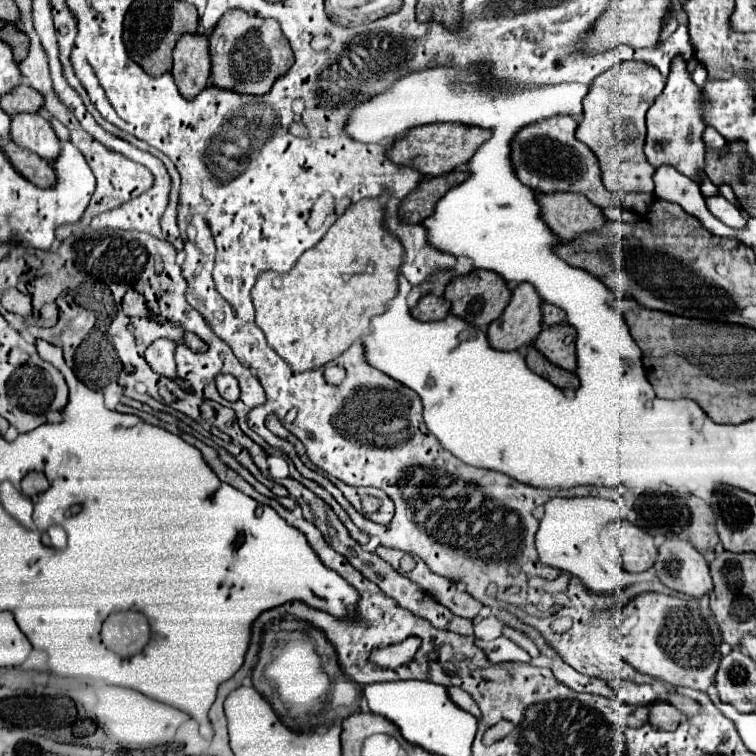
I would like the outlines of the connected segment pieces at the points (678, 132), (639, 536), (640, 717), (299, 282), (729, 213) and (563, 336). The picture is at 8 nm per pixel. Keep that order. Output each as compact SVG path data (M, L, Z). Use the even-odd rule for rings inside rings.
M675 59L671 65L671 73L667 77L667 85L663 93L655 99L653 107L647 111L647 141L645 141L645 157L657 169L661 165L671 165L679 173L689 179L701 183L701 173L705 171L705 143L703 143L703 97L699 87L691 81L687 63L683 59ZM693 129L693 141L687 141L687 133Z
M629 521L615 523L613 527L619 537L623 567L631 573L641 573L651 569L657 561L657 547L653 543L653 537L647 535L637 525L631 525Z
M637 707L631 715L629 715L629 725L631 727L641 727L647 723L647 717L649 717L649 709L647 707Z
M379 197L379 201L359 201L355 203L351 209L347 209L347 213L343 213L343 217L337 219L337 223L325 233L325 237L319 241L319 245L307 249L307 253L303 253L303 257L299 257L299 261L295 263L295 267L289 273L275 273L275 271L265 271L259 273L257 283L253 287L253 305L257 311L257 327L265 333L267 343L279 353L279 357L293 369L293 371L311 371L317 367L323 367L325 363L337 359L345 349L349 349L355 341L359 341L359 337L363 337L363 333L369 333L369 321L375 315L381 315L387 311L389 301L397 295L397 275L399 275L399 265L401 265L401 257L403 257L403 245L399 245L399 241L395 241L395 237L391 237L391 233L387 233L387 229L383 229L383 197ZM367 265L373 265L371 273L367 271ZM343 275L359 275L357 281L345 281Z
M717 195L717 197L709 197L707 199L707 207L709 207L709 211L719 219L719 221L723 221L725 225L729 225L729 227L733 227L733 229L743 229L743 225L745 225L745 215L743 213L739 213L739 209L735 207L735 205L731 205L725 197L721 197L721 195Z
M557 325L557 327L543 327L537 341L533 343L541 355L545 355L553 365L575 371L575 339L577 333L571 325Z

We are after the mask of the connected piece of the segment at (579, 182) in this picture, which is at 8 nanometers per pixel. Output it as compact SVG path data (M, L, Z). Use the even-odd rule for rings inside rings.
M555 115L531 125L525 125L511 141L511 163L515 175L521 183L531 187L533 191L553 193L553 191L571 191L583 193L597 207L625 207L635 213L643 213L643 209L653 201L653 193L611 193L601 183L599 163L587 145L575 139L577 123L569 115Z

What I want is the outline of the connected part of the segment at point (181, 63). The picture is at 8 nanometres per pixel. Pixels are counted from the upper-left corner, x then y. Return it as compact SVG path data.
M199 33L183 35L173 51L173 69L171 69L179 93L185 99L193 99L195 95L199 95L209 85L209 71L211 61L207 37Z

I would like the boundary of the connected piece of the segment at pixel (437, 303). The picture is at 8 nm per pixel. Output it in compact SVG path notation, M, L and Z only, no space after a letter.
M427 293L419 299L419 303L411 309L411 315L419 321L435 321L435 319L443 319L449 315L449 307L447 301L443 297L437 297L433 293Z

